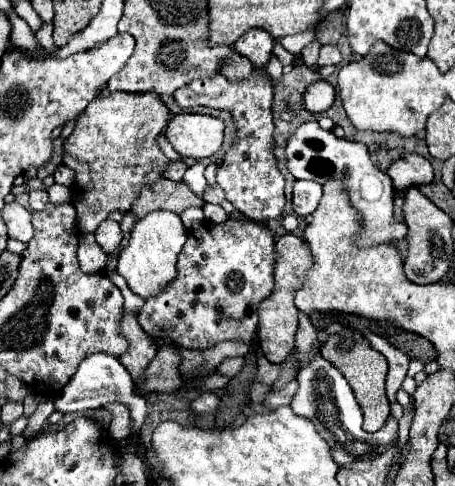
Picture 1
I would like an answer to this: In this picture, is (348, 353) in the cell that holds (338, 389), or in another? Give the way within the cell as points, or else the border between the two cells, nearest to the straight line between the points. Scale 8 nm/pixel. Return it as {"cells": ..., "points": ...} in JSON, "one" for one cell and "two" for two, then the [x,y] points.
{"cells":"two","points":[[321,347],[320,354],[342,373],[342,376],[348,381],[350,388],[354,391],[364,416],[363,428],[366,432],[372,433]]}

